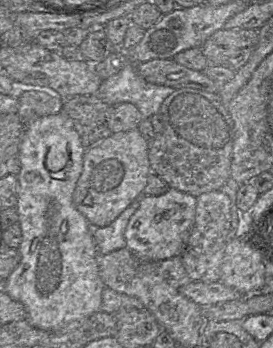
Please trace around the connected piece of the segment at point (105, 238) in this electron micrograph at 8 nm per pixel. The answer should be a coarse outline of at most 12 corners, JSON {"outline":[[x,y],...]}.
{"outline":[[139,196],[106,227],[93,227],[97,251],[126,248],[124,233],[139,208]]}

